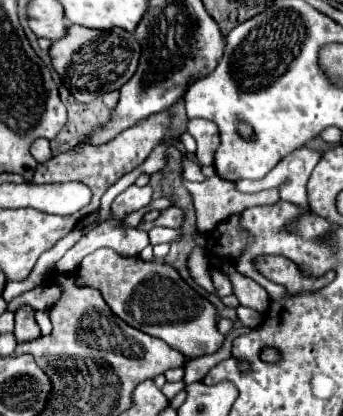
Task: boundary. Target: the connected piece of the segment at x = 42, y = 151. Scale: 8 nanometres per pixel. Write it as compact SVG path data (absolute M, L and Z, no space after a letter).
M38 138L38 140L32 144L30 152L32 152L32 156L36 158L36 162L40 162L40 164L44 164L44 162L48 162L48 158L52 158L50 144L48 144L46 138Z

